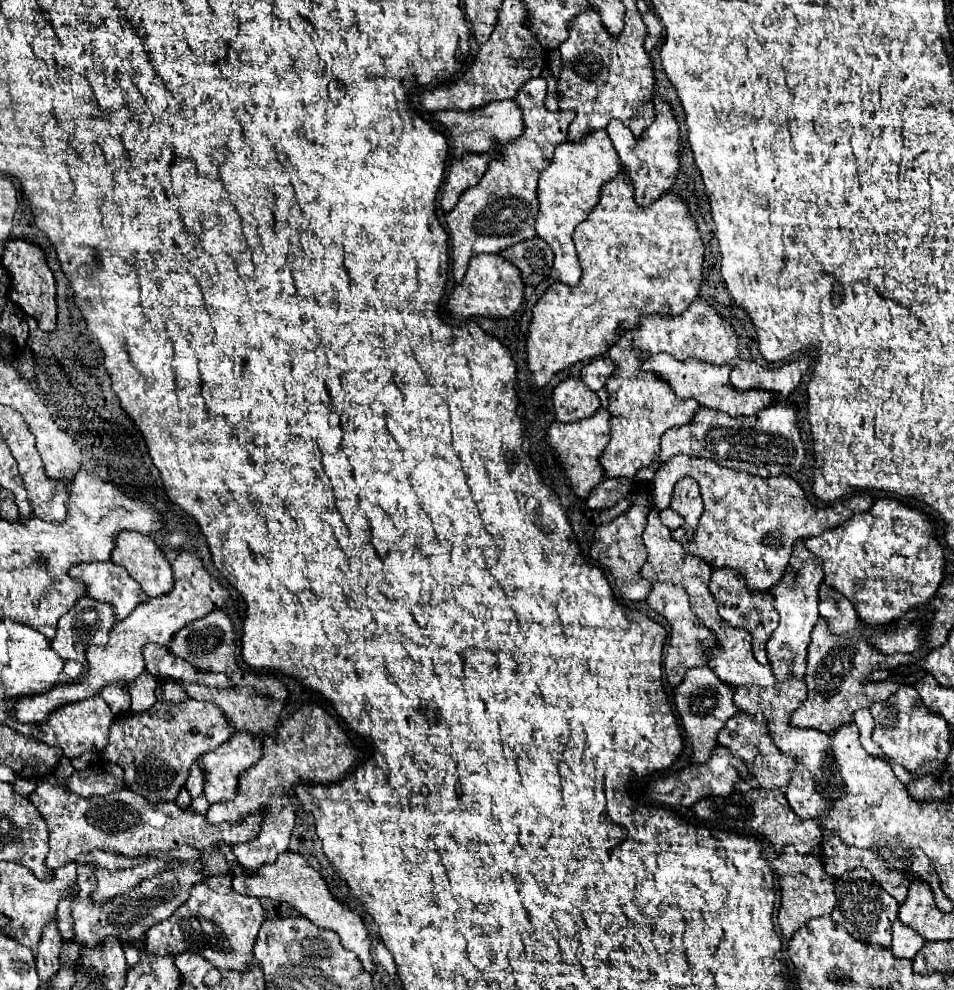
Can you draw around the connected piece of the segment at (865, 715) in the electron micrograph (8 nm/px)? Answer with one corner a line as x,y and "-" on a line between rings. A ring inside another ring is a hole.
860,708
860,710
856,710
856,712
852,714
852,720
854,720
854,724
860,728
860,742
862,742
864,750
866,750
868,754
872,754
872,756
878,756
878,758
887,760
888,757
882,750
880,750
880,746
876,746
876,744
872,742
874,722
872,722
872,714
870,714
870,710
868,710
868,708

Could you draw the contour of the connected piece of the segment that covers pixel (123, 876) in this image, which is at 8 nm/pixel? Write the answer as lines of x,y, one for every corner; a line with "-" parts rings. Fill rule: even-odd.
148,858
146,864
138,864
134,868
116,870
116,872
96,868
96,866
88,866
88,868
92,868
92,872
96,876
96,890
92,892
92,902
102,904
102,902
108,902
108,900
124,894
130,888
136,888
142,880
168,870
170,862
166,862
162,858

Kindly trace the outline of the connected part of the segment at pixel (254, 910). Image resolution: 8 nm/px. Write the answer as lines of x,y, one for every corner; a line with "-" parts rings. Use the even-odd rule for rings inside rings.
232,874
204,878
190,890
190,898
164,922
154,924
144,942
144,950
154,954
182,954
186,950
202,954
218,970
244,972
254,962
254,942
260,930
262,906
252,896
242,896
232,888

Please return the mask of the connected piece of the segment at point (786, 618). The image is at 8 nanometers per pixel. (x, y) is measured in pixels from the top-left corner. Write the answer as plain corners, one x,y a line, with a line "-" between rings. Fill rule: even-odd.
804,540
796,542
794,550
792,550
792,558
786,566
784,578
772,586
770,594
774,598
774,606
780,614
780,624
776,628
776,632
772,634
772,638
766,644
766,652
770,658
770,666
772,672
776,674
778,680
788,678
790,674
794,674
796,678
804,678
806,674
806,648
810,644
810,632
818,622
818,588
824,582
822,576
822,566
820,566
820,558
812,558
812,554
808,554
808,548
804,546

